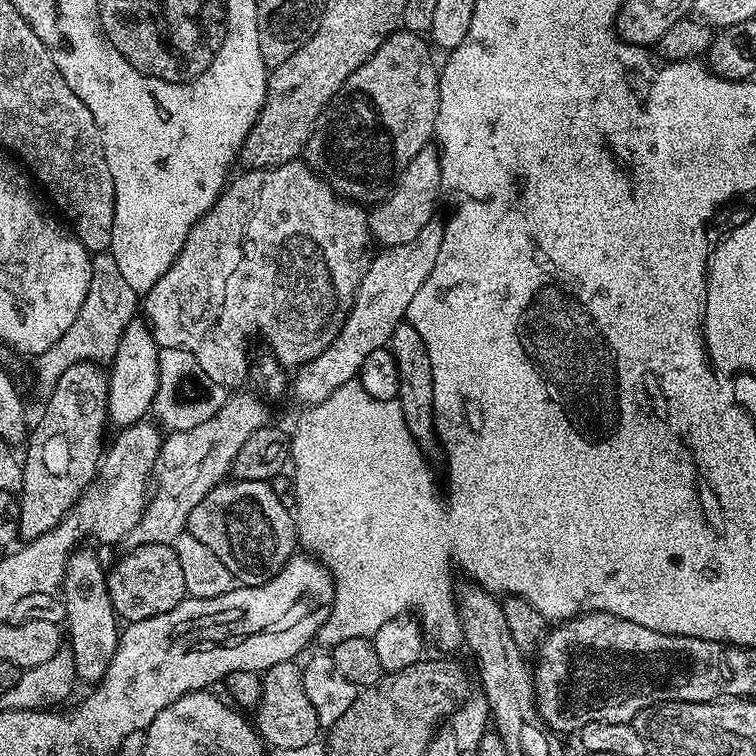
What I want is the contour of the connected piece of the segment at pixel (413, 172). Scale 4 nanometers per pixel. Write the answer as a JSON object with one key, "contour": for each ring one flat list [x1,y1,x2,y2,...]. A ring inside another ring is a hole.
{"contour":[[427,146,421,149,402,170,402,174,392,185,384,200,376,209,368,212,368,229,372,232,373,241,384,248,402,246,410,242,422,230,422,226,433,223,436,212,436,199,442,193,440,183,440,154,435,147]]}

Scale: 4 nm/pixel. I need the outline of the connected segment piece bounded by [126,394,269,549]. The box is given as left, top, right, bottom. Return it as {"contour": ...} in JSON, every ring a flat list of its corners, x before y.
{"contour":[[244,394,229,395,223,406,206,418,206,422,198,422,198,426,190,430,177,428,169,431,161,439,154,487,138,526,134,526,126,538,129,549,142,544,172,544,176,541,181,532,187,529,190,510,194,510,194,506,198,506,198,502,202,502,210,490,225,483,232,471,234,458,238,458,238,450,242,450,246,438,269,423,269,405,259,395,240,395]]}

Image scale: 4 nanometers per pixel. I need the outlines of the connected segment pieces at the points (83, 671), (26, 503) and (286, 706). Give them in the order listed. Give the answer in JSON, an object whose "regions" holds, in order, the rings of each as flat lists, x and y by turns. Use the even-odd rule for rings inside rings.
{"regions":[[[76,549,69,558,60,590,67,606,66,628,70,630,70,651,75,658,77,677,83,683,96,684,103,680,116,653,120,620,110,602,106,570,97,554,86,549]],[[91,360,80,361,70,366,47,393,48,401,44,404,44,413,40,421,33,423,26,441,28,453,23,453,22,467,24,477,18,493,20,502,20,540,36,540,42,534,54,530,65,516,84,495,84,489,96,479,100,462,106,451,104,427,109,427,108,418,108,378,109,373,99,363]],[[291,660,278,662,278,666,267,668,262,677,260,707,254,712,254,727,261,741,269,749,282,750,298,750,298,746,313,743,319,732,321,735,322,726,318,722,318,714,314,714,314,706,310,706,310,698,306,696,303,667]]]}

